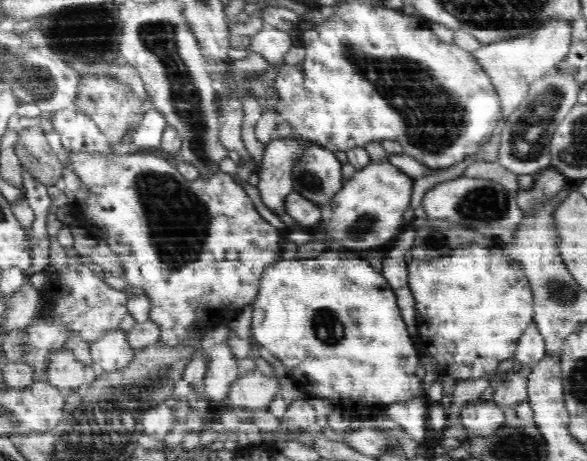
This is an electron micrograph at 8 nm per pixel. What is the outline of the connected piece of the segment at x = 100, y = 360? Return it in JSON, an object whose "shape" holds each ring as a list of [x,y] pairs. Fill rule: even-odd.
{"shape":[[[120,328],[107,331],[90,343],[91,360],[99,372],[111,372],[126,367],[136,355],[128,345],[127,331]]]}

